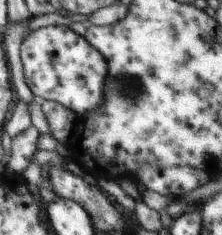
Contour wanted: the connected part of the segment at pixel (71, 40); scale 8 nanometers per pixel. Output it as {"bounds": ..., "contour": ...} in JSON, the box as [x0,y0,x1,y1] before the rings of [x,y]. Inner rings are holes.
{"bounds":[20,19,108,117],"contour":[[[56,19],[49,26],[32,31],[22,40],[20,57],[26,85],[41,101],[61,103],[79,117],[102,105],[108,63],[84,36],[70,29],[65,21]]]}

